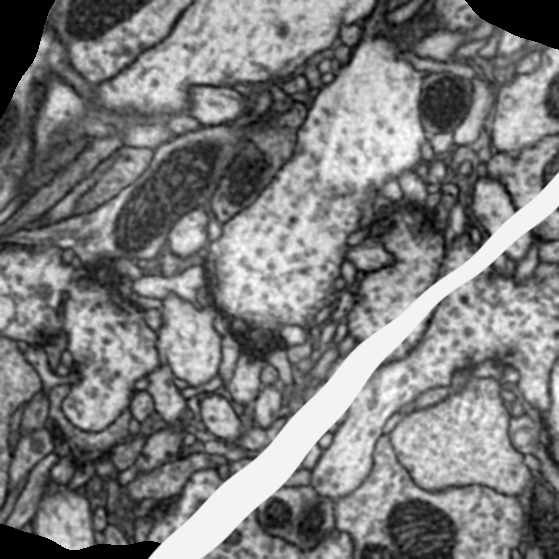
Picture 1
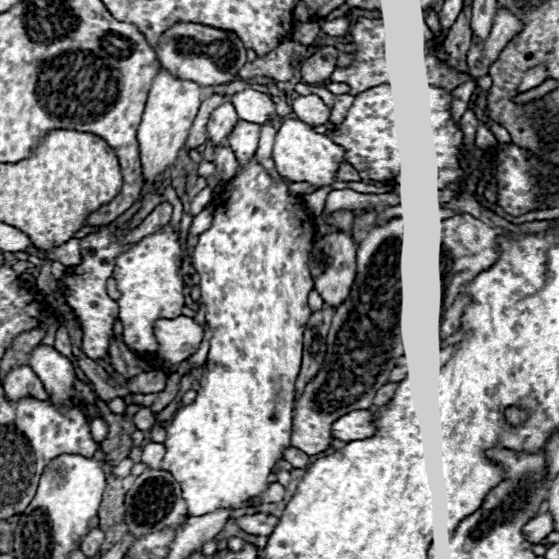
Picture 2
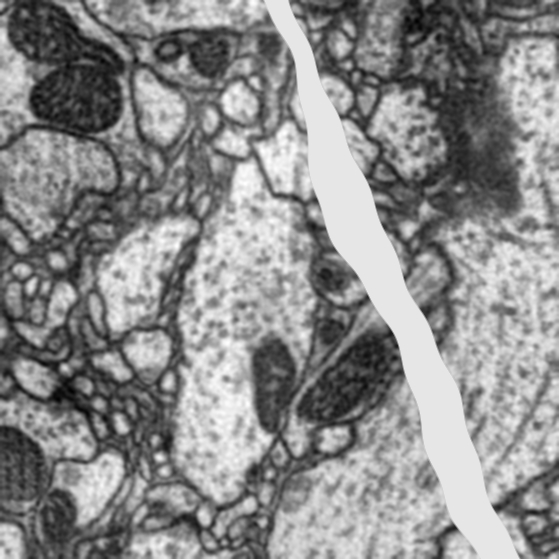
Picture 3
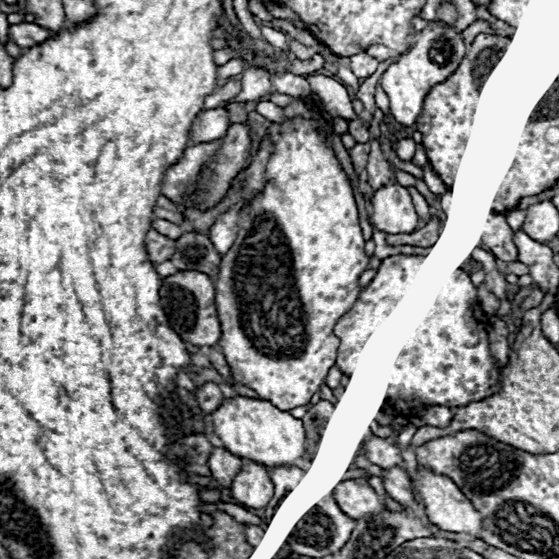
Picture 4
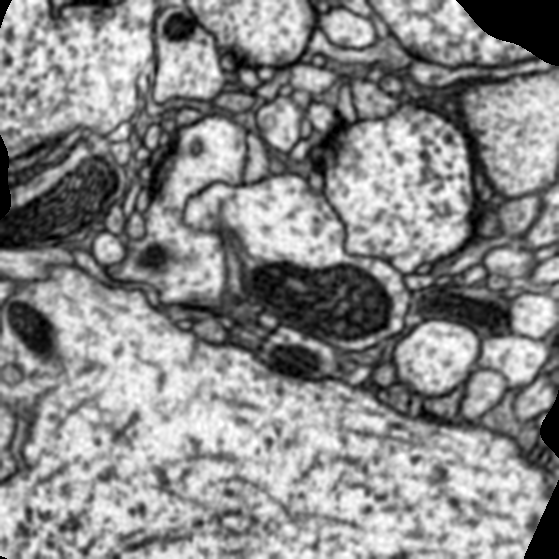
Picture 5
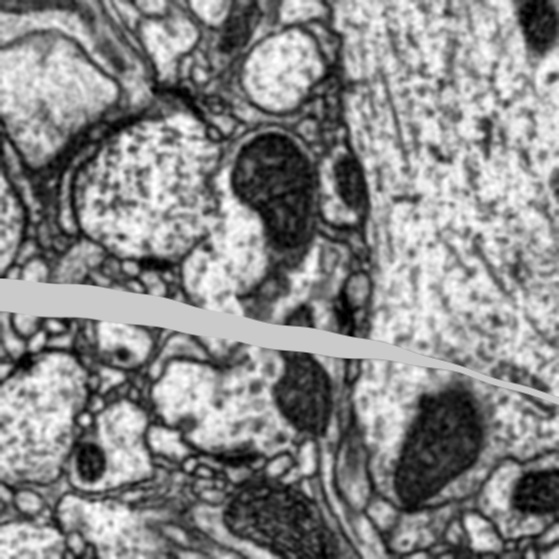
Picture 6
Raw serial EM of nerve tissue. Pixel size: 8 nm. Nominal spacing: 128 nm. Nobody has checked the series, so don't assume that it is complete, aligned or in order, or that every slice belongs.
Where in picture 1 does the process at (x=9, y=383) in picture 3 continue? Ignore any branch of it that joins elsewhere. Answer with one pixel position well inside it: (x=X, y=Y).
(x=553, y=251)

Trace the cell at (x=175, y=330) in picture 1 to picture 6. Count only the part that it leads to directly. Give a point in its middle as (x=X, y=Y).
(x=280, y=71)

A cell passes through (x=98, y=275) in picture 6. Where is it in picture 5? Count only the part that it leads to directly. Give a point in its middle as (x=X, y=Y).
(x=321, y=117)

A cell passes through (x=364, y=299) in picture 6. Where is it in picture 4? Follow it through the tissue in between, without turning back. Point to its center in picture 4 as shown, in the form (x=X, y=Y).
(x=158, y=247)

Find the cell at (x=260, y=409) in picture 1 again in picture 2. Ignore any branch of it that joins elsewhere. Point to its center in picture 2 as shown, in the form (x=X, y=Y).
(x=223, y=123)

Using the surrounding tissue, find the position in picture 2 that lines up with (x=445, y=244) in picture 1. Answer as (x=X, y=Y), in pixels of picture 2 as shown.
(x=121, y=356)

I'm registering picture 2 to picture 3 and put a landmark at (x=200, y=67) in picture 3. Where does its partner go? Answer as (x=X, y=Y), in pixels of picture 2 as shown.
(x=215, y=55)

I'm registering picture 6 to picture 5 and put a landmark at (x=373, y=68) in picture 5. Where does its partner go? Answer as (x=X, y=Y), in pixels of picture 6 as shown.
(x=58, y=261)

